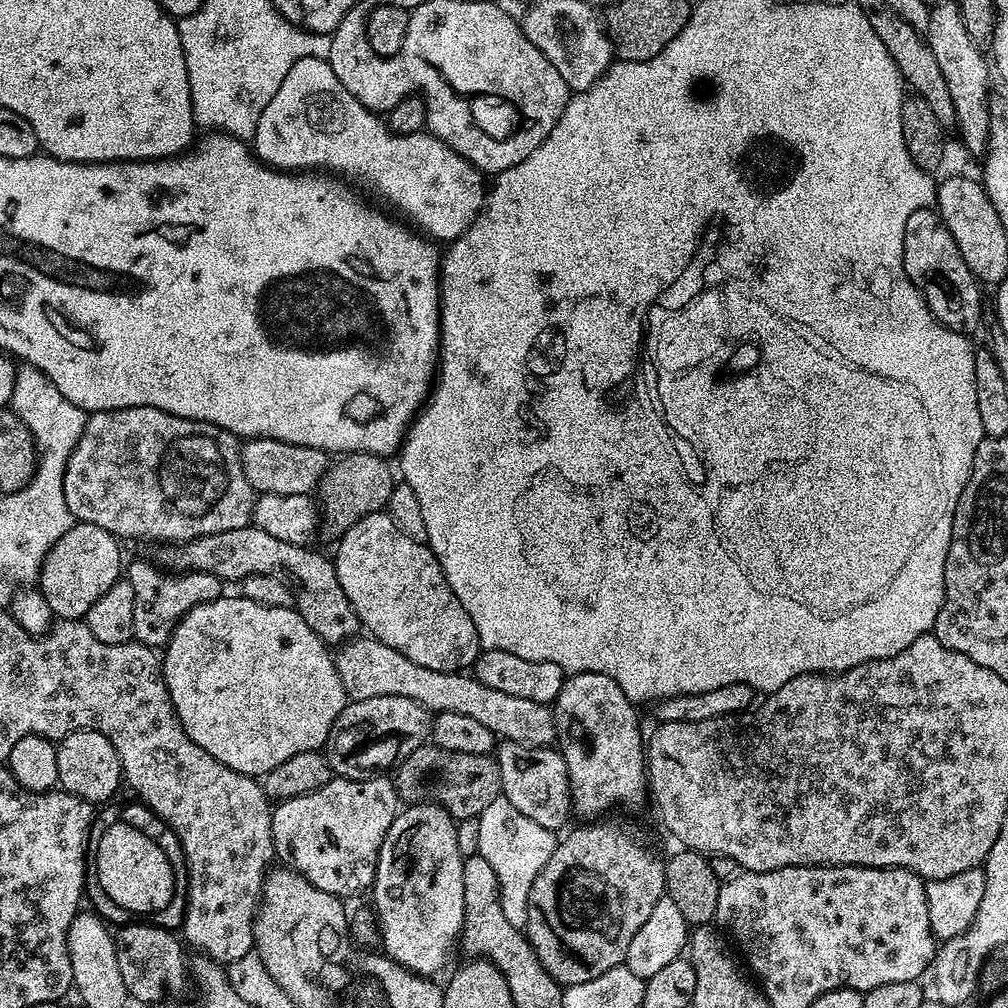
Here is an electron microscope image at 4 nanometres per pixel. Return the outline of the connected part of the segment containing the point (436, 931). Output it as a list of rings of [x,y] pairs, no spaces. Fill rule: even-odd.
[[[431,802],[409,804],[397,811],[390,830],[386,830],[382,850],[378,854],[376,877],[370,889],[370,904],[375,909],[379,924],[383,955],[425,978],[435,977],[435,972],[447,962],[448,951],[457,947],[464,925],[462,870],[466,857],[459,852],[456,827],[457,821],[452,819],[451,814]]]

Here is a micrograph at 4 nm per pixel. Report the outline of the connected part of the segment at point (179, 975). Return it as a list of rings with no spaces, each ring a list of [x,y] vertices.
[[[130,922],[118,931],[114,936],[118,970],[133,1001],[156,1002],[166,994],[180,993],[189,984],[188,958],[184,956],[186,950],[181,939],[171,929],[150,922]]]

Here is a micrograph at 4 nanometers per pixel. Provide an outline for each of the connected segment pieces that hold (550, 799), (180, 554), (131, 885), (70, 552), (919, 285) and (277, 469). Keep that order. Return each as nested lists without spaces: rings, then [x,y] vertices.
[[[503,741],[495,749],[494,759],[500,771],[500,790],[518,814],[538,822],[538,826],[559,830],[573,815],[572,787],[564,756],[552,746],[531,748],[518,742]]]
[[[249,526],[183,542],[164,542],[157,548],[160,549],[154,555],[155,563],[174,573],[205,572],[225,582],[239,582],[250,574],[279,576],[290,590],[292,603],[306,626],[329,646],[339,646],[353,639],[359,633],[356,631],[361,631],[356,611],[342,590],[342,582],[338,582],[335,563],[320,552],[311,552],[311,547],[282,542],[282,538],[266,534],[266,530]]]
[[[123,822],[115,823],[104,828],[102,842],[98,842],[96,865],[102,890],[106,890],[106,894],[123,912],[161,912],[176,896],[174,874],[162,846],[158,846],[158,842],[150,842],[150,838],[146,838],[146,834],[139,830],[134,830],[134,826]]]
[[[73,523],[72,528],[66,534],[62,534],[62,538],[58,538],[58,542],[48,551],[44,559],[43,566],[40,567],[40,579],[38,581],[38,590],[46,598],[46,602],[50,602],[50,610],[56,620],[84,620],[88,615],[90,606],[94,606],[94,602],[98,602],[98,598],[102,594],[106,594],[106,590],[110,590],[110,586],[114,586],[117,580],[122,576],[122,564],[120,568],[120,544],[121,541],[112,533],[102,530],[102,526],[94,526],[93,524]]]
[[[935,207],[914,210],[914,214],[906,218],[904,269],[942,326],[966,337],[979,330],[982,285],[970,266],[966,266],[966,258],[962,258],[962,250],[958,250],[954,234],[950,234]]]
[[[248,438],[241,443],[242,470],[256,494],[302,494],[315,493],[330,463],[329,453],[310,446],[294,446],[274,438]]]

